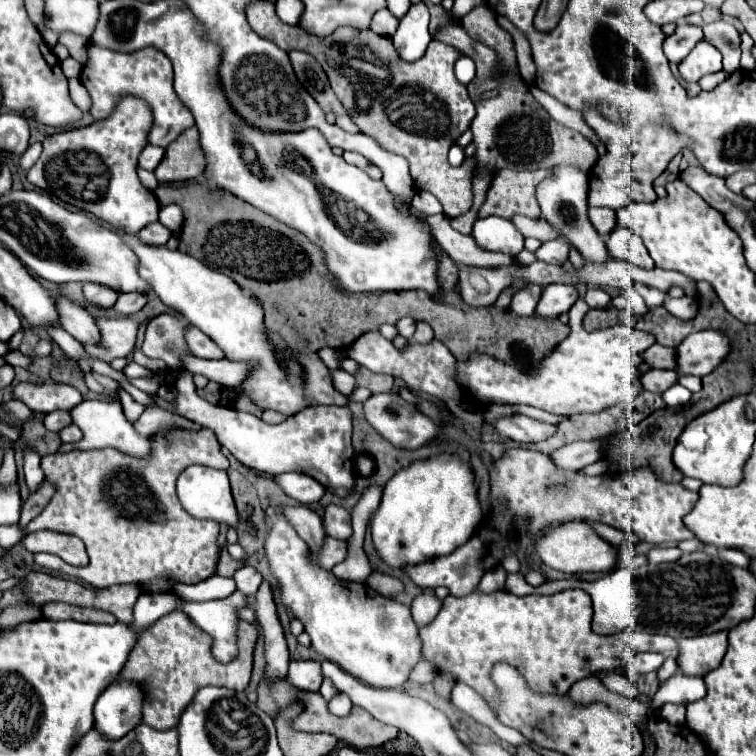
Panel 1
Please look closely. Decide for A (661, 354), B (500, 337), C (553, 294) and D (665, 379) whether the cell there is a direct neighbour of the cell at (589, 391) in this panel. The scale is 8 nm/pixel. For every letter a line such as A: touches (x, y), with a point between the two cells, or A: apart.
A: touches (645, 351)
B: touches (515, 363)
C: touches (573, 304)
D: touches (641, 383)

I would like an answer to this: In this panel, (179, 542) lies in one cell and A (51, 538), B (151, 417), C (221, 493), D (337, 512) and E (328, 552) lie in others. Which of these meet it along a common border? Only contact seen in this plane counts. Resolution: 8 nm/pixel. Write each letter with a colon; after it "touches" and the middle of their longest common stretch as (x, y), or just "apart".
A: touches (59, 556)
B: touches (177, 427)
C: touches (179, 499)
D: apart
E: apart

